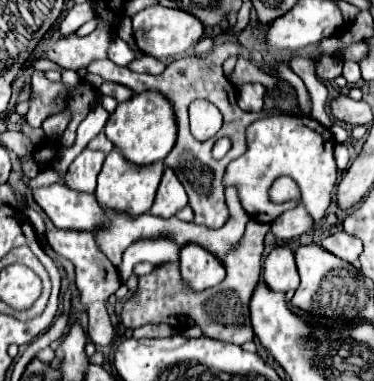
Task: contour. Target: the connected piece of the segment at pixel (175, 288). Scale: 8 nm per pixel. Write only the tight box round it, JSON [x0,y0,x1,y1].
[121,220,269,344]

